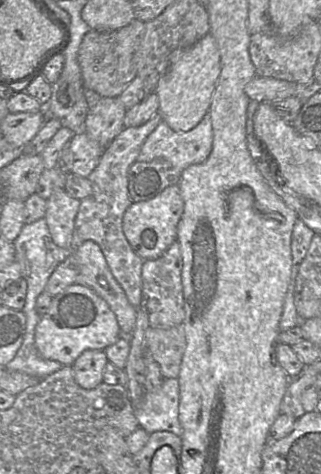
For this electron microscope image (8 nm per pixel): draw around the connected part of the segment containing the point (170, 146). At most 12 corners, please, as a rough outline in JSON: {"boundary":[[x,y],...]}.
{"boundary":[[211,114],[187,132],[162,120],[137,160],[164,158],[182,173],[212,147]]}

